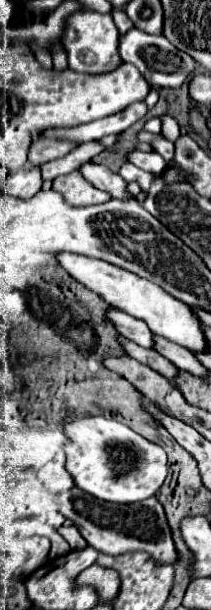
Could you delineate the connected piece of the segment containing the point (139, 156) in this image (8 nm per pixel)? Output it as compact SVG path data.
M133 151L133 153L129 155L129 161L131 161L133 165L141 167L143 171L157 173L157 175L161 175L161 173L167 169L167 163L165 163L165 159L163 159L159 153L155 153L155 151L151 151L151 153Z

